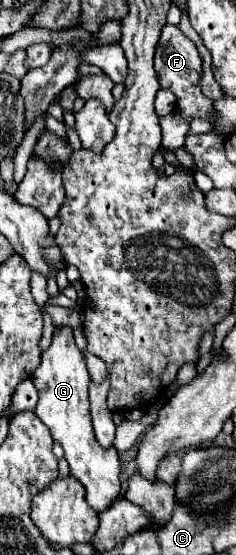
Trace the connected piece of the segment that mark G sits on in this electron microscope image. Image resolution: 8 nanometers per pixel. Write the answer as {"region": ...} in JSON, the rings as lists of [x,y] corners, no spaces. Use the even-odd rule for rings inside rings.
{"region":[[[54,326],[52,344],[42,352],[42,362],[32,374],[32,382],[38,390],[36,414],[50,428],[52,438],[62,444],[70,472],[86,488],[86,500],[96,512],[110,508],[112,500],[120,492],[120,462],[116,448],[104,450],[94,438],[90,408],[88,408],[88,386],[90,374],[86,368],[86,358],[74,342],[70,326]]]}

